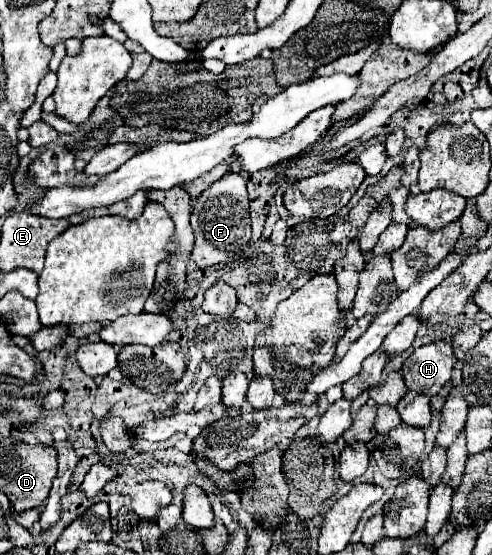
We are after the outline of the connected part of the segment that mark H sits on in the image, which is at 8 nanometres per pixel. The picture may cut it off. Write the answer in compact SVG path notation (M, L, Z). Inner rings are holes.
M434 342L414 350L414 354L402 366L402 376L408 390L432 398L450 380L454 364L456 358L452 348L448 348L444 342Z

